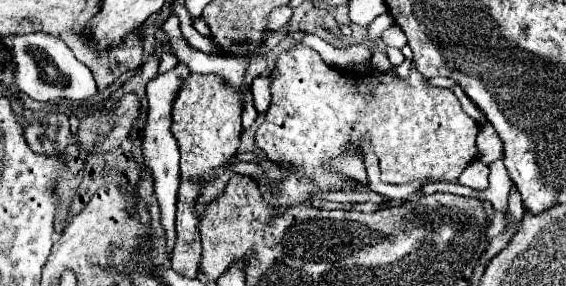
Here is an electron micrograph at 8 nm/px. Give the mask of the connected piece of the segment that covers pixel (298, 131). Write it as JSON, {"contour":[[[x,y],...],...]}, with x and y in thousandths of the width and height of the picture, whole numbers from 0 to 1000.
{"contour":[[[521,161],[496,182],[486,217],[479,252],[479,336],[482,350],[468,399],[468,427],[451,462],[451,503],[479,566],[504,566],[525,587],[521,601],[507,601],[507,622],[482,664],[482,685],[493,699],[493,734],[521,713],[549,713],[546,678],[560,664],[620,664],[620,636],[606,636],[602,608],[571,587],[567,566],[599,538],[631,538],[641,552],[641,469],[652,469],[655,510],[670,552],[673,622],[687,643],[723,643],[733,629],[807,636],[814,601],[843,545],[843,427],[814,385],[814,364],[797,315],[754,301],[754,273],[733,238],[726,238],[723,280],[708,280],[698,252],[652,252],[648,273],[634,280],[634,266],[578,231],[557,175]]]}

